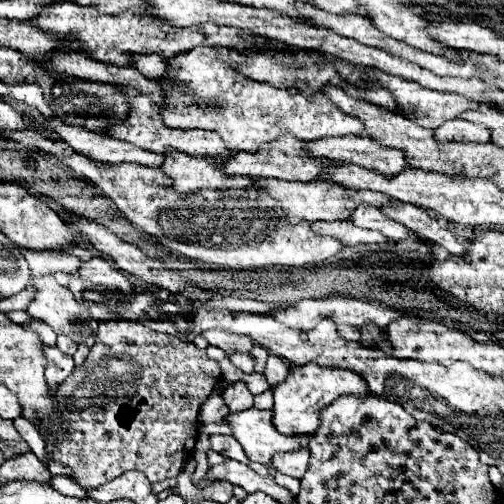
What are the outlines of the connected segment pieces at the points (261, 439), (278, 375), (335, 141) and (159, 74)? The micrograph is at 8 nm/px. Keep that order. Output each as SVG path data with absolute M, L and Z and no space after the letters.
M249 408L239 414L229 414L235 440L243 446L249 460L271 464L277 454L301 448L309 436L283 436L275 424L271 424L271 410Z
M269 356L267 366L265 366L265 378L267 378L269 386L275 388L275 386L281 384L287 376L289 376L289 364L287 364L283 358Z
M335 136L335 138L309 140L305 146L305 152L311 154L313 158L353 162L387 176L397 174L407 166L401 150L385 148L375 140L361 138L361 136Z
M157 54L151 56L131 56L133 58L133 66L147 78L163 78L165 76L165 64L163 58Z

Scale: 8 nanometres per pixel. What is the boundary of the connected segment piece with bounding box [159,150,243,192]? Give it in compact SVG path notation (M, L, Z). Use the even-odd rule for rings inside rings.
M167 150L163 168L171 180L175 192L197 192L203 188L241 188L239 176L227 176L225 172L211 168L211 160L193 158L177 150Z

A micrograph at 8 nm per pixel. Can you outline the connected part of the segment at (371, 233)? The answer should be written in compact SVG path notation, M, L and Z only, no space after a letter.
M311 222L311 230L317 236L331 236L341 240L343 246L355 246L355 244L371 244L371 242L385 242L387 238L375 230L365 230L365 228L357 228L351 222Z

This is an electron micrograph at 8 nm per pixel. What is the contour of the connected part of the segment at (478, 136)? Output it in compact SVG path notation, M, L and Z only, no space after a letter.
M449 120L435 130L435 140L445 142L489 142L489 130L467 120Z

